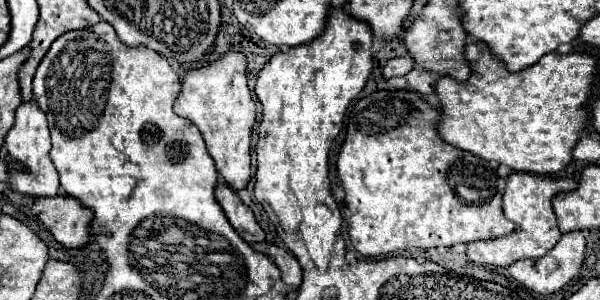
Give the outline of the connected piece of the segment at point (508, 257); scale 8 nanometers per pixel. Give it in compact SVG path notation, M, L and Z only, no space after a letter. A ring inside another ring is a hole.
M512 172L506 178L506 190L502 196L502 210L508 220L518 224L516 234L508 234L494 240L482 240L482 242L470 242L466 246L466 256L480 266L510 266L522 258L540 258L544 256L562 236L558 230L558 222L552 210L552 198L560 192L574 190L578 184L570 178L554 178L554 176L534 176L524 172Z

